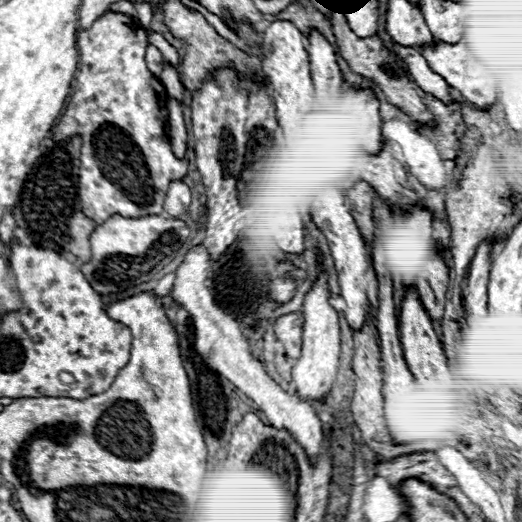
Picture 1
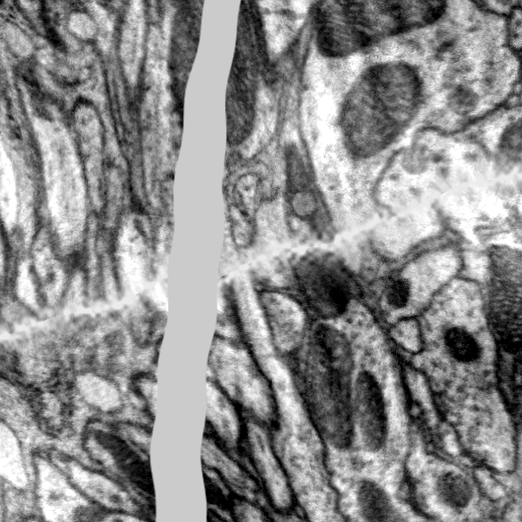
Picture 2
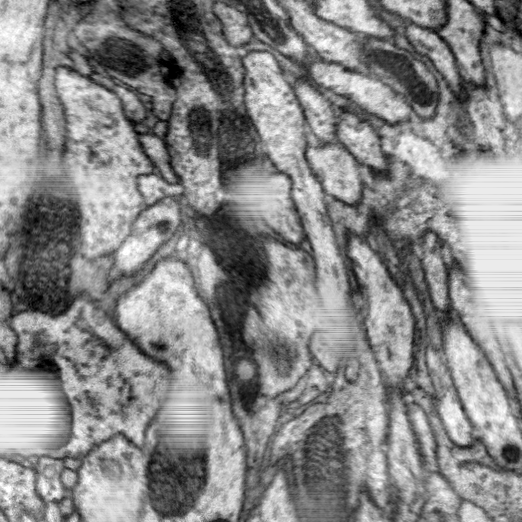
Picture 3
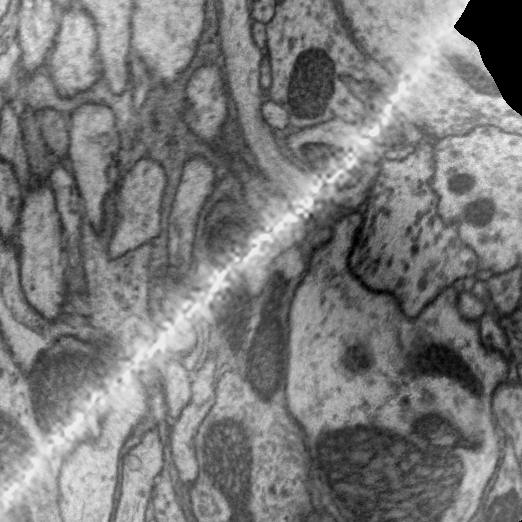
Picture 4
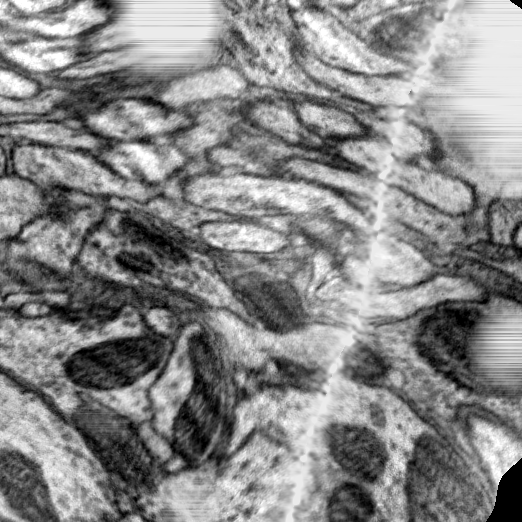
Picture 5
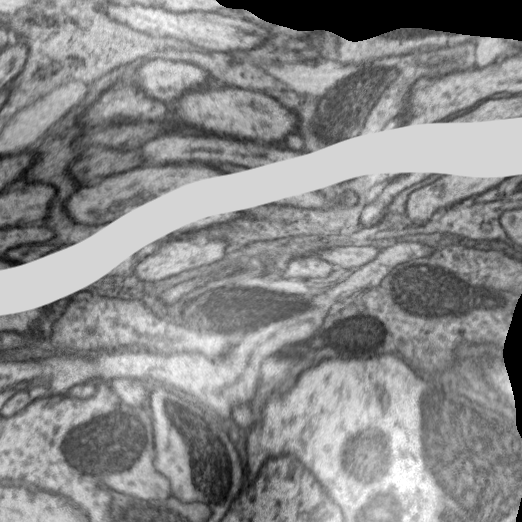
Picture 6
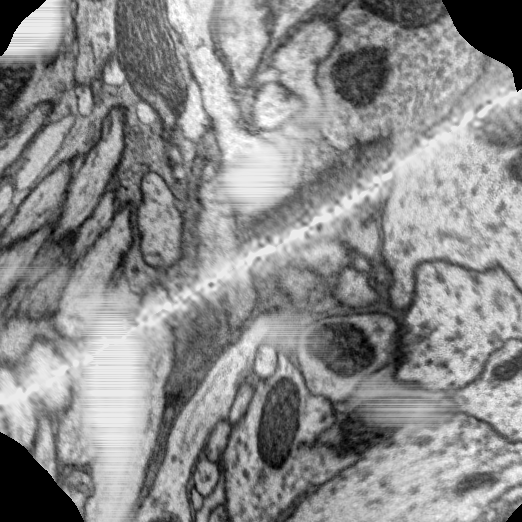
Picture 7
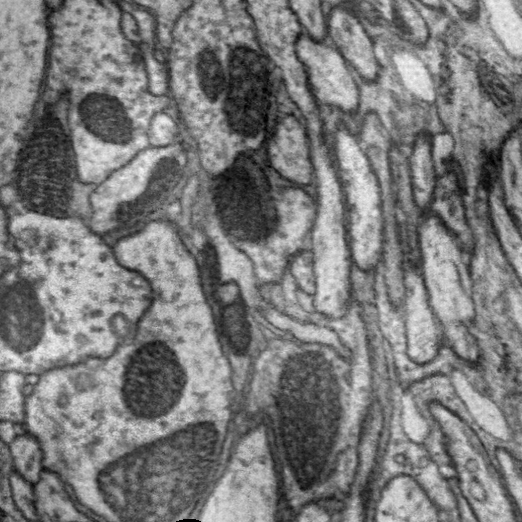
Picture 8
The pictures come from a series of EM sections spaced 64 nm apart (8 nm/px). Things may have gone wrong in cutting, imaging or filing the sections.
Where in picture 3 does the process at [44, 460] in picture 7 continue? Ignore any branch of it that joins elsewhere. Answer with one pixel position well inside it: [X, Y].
[318, 113]

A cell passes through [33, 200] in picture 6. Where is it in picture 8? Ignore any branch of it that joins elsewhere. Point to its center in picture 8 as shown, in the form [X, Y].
[332, 83]

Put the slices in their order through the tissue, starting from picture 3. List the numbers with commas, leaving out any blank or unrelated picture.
3, 2, 8, 1, 5, 6, 4, 7

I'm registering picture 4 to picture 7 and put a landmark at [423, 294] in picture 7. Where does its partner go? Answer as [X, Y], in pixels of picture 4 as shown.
[368, 243]

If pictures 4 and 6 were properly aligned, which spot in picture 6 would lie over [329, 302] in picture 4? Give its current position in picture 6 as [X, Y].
[319, 425]

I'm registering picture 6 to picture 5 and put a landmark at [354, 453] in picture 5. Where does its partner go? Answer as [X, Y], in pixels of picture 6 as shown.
[360, 461]

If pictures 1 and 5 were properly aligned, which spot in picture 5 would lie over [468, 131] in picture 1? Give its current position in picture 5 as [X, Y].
[231, 35]

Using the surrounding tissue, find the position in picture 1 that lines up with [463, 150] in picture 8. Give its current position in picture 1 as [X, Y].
[458, 261]

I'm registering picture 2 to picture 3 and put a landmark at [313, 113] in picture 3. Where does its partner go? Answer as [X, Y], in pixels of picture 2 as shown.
[260, 436]

